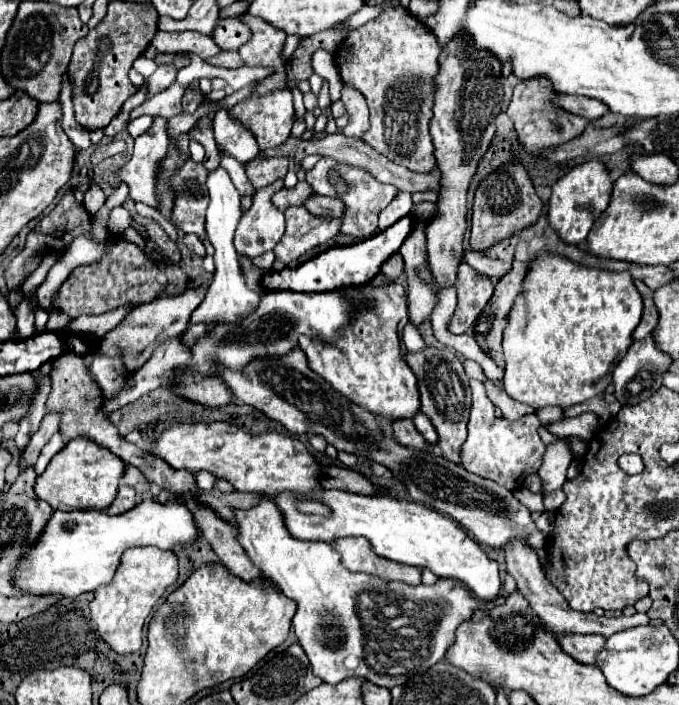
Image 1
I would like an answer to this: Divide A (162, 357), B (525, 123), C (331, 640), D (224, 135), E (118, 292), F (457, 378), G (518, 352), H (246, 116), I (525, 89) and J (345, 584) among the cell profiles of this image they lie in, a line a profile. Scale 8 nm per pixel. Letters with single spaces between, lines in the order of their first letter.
A
B I
C J
D
E
F
G
H

